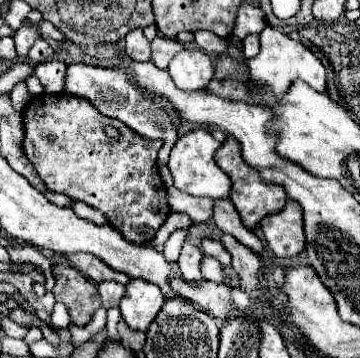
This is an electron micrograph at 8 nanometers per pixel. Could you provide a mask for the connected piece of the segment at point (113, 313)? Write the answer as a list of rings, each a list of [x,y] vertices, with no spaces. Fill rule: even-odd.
[[[113,307],[113,309],[109,309],[107,311],[107,333],[109,333],[109,337],[111,339],[119,339],[119,333],[117,333],[117,325],[119,325],[119,321],[121,321],[123,317],[121,317],[121,311],[119,311],[119,307]]]

